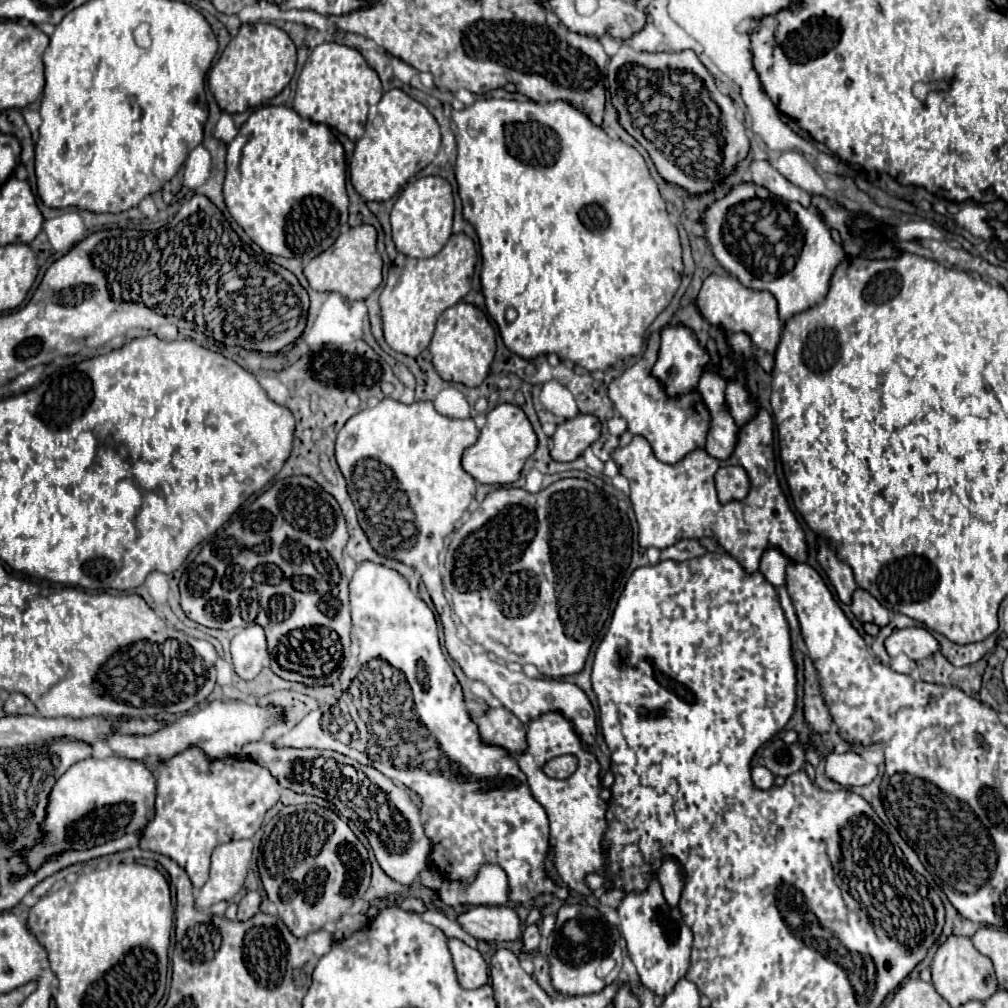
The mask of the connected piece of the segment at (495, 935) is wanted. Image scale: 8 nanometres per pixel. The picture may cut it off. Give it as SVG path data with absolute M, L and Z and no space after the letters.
M470 906L458 916L458 924L486 942L516 942L522 936L520 916L512 906Z

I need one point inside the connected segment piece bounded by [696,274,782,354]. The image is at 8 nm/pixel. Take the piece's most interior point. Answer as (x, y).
(722, 300)

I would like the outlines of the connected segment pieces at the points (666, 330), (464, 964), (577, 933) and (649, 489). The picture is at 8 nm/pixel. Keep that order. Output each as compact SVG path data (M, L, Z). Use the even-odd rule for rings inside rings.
M666 324L660 328L660 356L652 366L652 376L664 384L664 392L668 392L668 396L680 396L680 392L692 392L692 388L698 388L698 380L706 372L706 366L708 350L700 346L696 334L688 326Z
M450 938L448 946L454 958L454 968L460 986L466 990L484 986L488 982L488 964L484 962L482 954L458 938Z
M562 904L556 916L556 928L548 936L546 948L554 988L566 996L582 996L600 992L606 984L614 982L622 968L622 948L618 944L618 934L612 934L612 928L606 926L604 914L598 908L590 908L588 904ZM608 956L614 960L614 968L606 978L602 978L598 976L598 966Z
M760 408L756 412L756 416L740 428L736 448L726 462L708 456L706 450L692 450L680 462L664 464L654 456L650 444L642 436L634 436L632 442L626 448L614 450L612 458L620 466L620 474L624 474L630 482L630 500L632 500L634 514L636 514L636 520L638 520L638 528L640 528L638 540L640 540L642 548L654 546L654 548L662 550L662 548L668 548L668 546L676 544L678 540L684 540L684 538L704 538L704 536L708 536L708 538L716 538L724 546L724 550L728 554L732 554L750 574L758 570L760 556L770 546L780 548L791 561L806 562L808 548L806 548L804 532L798 524L796 516L792 514L792 510L786 502L786 496L780 488L778 476L776 476L772 418L764 408ZM724 464L740 464L740 466L744 466L744 470L752 478L752 490L748 492L748 496L742 502L738 502L738 500L728 502L728 504L718 502L718 496L716 496L716 490L714 490L714 474Z

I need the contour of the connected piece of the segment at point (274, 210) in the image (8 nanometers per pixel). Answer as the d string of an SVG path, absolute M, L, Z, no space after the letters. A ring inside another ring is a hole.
M262 106L250 114L250 118L240 126L238 136L228 144L228 156L226 156L226 180L224 180L224 200L228 206L230 216L244 228L244 232L268 254L286 256L286 258L298 258L302 264L318 256L320 252L328 250L336 236L346 232L348 226L348 194L346 194L346 159L344 148L338 142L338 138L330 132L326 124L318 124L312 120L304 120L298 116L294 108L288 106Z

